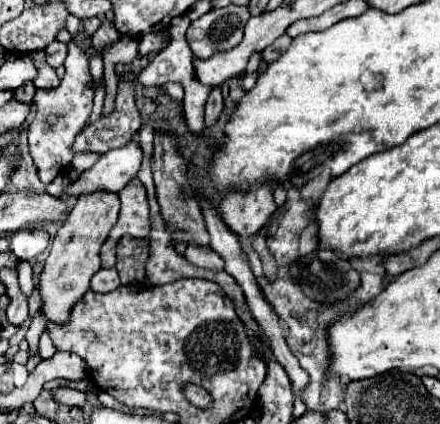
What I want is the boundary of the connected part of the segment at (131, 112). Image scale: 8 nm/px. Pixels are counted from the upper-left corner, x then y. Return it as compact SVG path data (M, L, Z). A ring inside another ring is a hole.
M120 82L114 114L110 118L100 118L98 122L88 124L76 138L76 152L86 150L104 154L114 148L122 148L132 140L140 126L142 116L134 104L134 86L132 82Z

